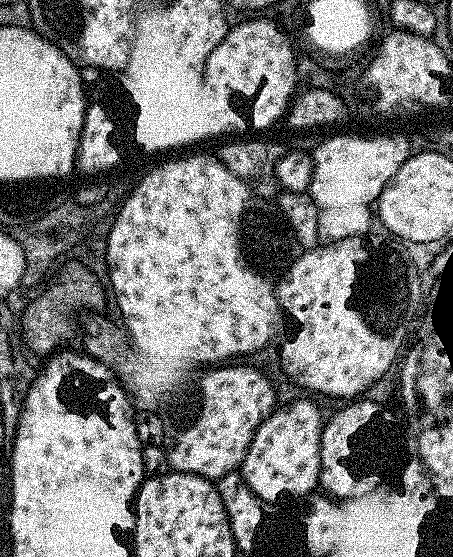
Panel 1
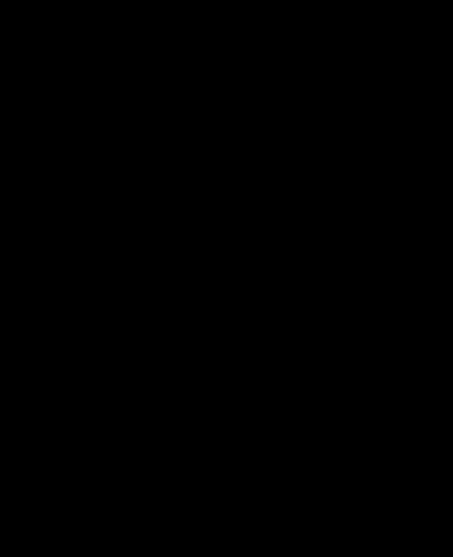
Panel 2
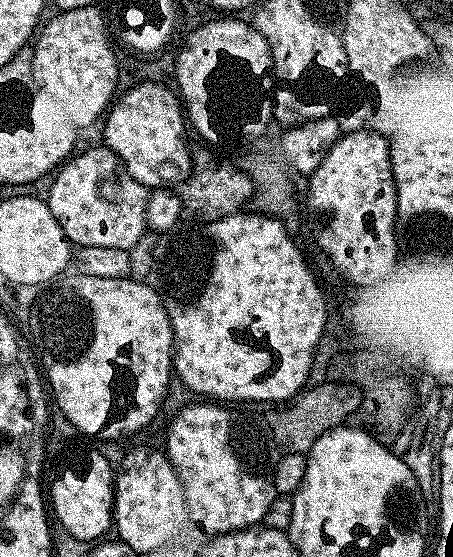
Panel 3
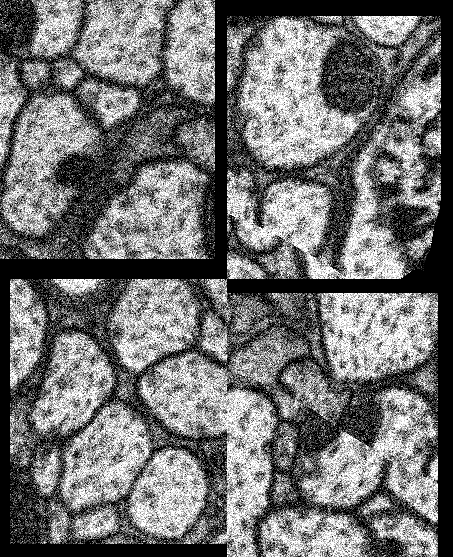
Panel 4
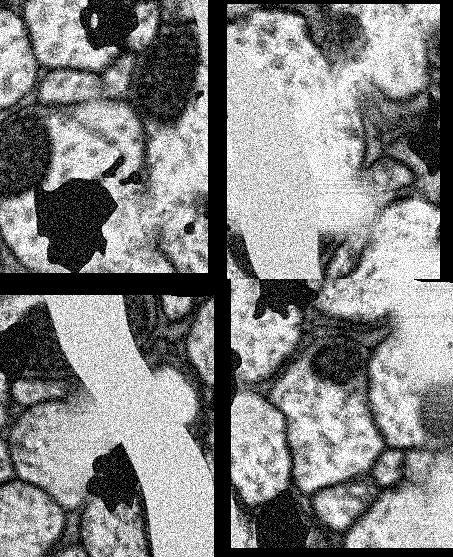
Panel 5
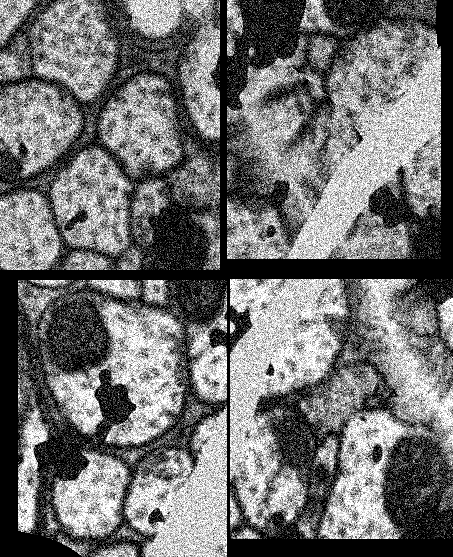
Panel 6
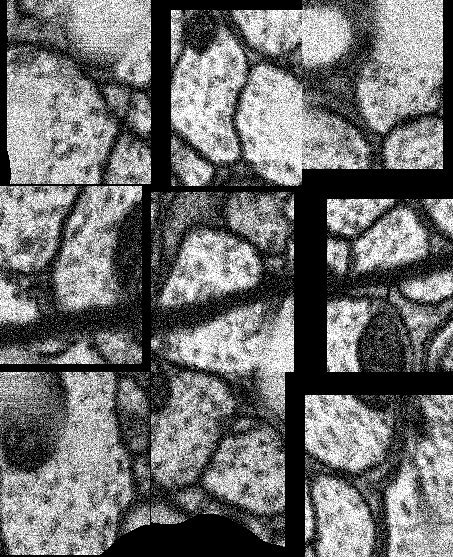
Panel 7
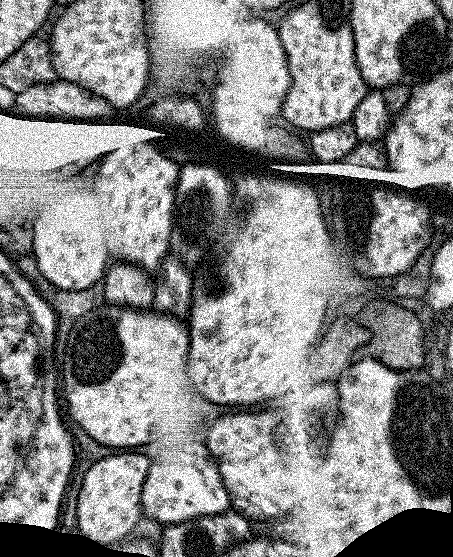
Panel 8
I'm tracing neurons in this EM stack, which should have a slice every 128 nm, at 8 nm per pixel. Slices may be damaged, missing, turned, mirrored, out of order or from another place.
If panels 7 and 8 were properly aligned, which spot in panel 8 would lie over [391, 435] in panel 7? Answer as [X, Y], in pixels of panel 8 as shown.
[70, 389]

